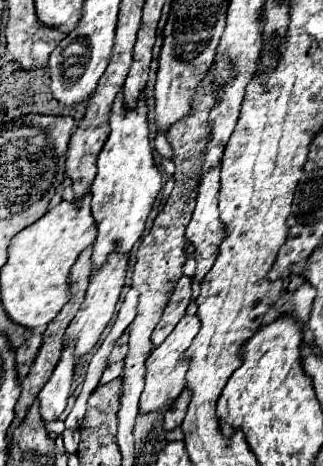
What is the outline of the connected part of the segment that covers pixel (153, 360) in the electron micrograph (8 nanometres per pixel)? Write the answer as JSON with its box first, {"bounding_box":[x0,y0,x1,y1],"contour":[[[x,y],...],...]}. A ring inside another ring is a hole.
{"bounding_box":[139,316,199,414],"contour":[[[183,316],[175,330],[165,338],[165,342],[151,352],[147,358],[147,376],[145,376],[145,390],[139,400],[139,414],[149,414],[155,412],[167,404],[171,404],[181,390],[185,388],[185,372],[187,372],[187,360],[181,360],[181,354],[187,350],[195,334],[199,332],[199,318],[197,316]]]}

